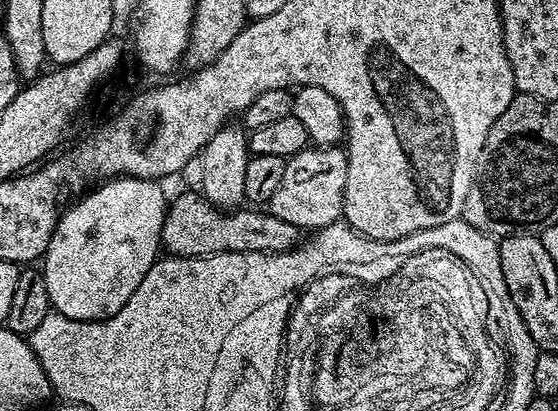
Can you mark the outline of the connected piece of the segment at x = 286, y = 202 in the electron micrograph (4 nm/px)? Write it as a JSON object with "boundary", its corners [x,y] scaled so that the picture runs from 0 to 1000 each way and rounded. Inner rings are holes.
{"boundary":[[[550,358],[518,384],[509,436],[487,474],[480,516],[509,543],[523,543],[538,562],[565,562],[613,528],[620,375],[606,358]]]}

